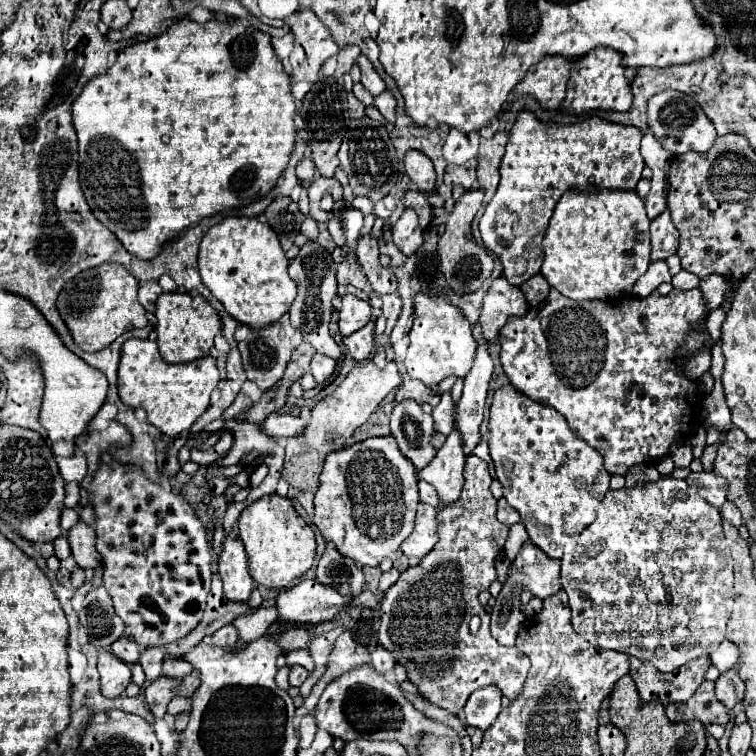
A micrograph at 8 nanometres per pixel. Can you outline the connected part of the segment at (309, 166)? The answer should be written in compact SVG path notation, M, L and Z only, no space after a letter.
M303 157L299 161L299 165L297 165L297 177L299 177L299 181L303 185L307 185L307 183L313 181L313 177L315 177L315 165L313 165L313 161L309 157Z

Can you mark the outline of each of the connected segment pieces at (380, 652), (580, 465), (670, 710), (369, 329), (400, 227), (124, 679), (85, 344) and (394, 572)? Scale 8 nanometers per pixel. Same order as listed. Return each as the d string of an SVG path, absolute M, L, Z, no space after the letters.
M377 647L371 655L371 667L379 675L389 675L395 667L395 659L383 647Z
M503 385L495 391L489 411L489 453L495 463L497 479L503 485L503 497L519 511L529 539L549 557L561 559L565 545L571 543L569 537L579 535L595 521L597 505L609 489L611 475L605 471L601 455L591 445L573 435L563 415L551 407L531 401L513 385Z
M703 681L703 685L699 685L699 689L693 693L689 701L669 703L665 711L667 711L667 717L675 723L697 719L703 725L709 725L709 723L727 725L729 721L729 709L715 697L711 681Z
M371 317L371 321L363 329L359 329L357 333L343 337L343 345L347 347L347 353L353 359L357 359L357 361L369 359L369 355L373 353L373 343L375 343L373 331L375 331L375 317Z
M405 209L403 215L391 225L391 239L405 255L415 255L415 251L423 243L423 229L417 223L417 215L413 209Z
M99 651L97 671L101 679L101 693L105 697L119 697L131 681L131 669L127 663L119 661L111 651Z
M103 263L87 269L65 283L57 309L67 323L75 343L87 353L95 353L111 345L125 331L145 327L147 317L143 305L137 301L139 281L119 263Z
M395 567L389 569L387 573L383 573L383 575L381 575L381 581L379 581L379 591L385 593L385 591L399 579L399 575L401 575L401 573L399 573L399 569L395 569Z

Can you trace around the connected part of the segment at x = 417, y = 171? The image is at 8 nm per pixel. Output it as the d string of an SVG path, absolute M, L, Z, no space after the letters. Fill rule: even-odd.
M409 149L403 155L403 165L409 175L409 179L415 183L415 189L423 193L435 191L435 169L431 165L431 159L419 153L417 149Z

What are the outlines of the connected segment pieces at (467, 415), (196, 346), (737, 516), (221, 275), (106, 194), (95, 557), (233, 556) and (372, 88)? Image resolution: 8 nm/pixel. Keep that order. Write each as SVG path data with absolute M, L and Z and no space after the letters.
M479 339L477 351L475 351L475 361L465 377L465 387L463 387L463 397L457 403L457 425L463 435L463 445L465 445L465 455L471 455L475 445L481 441L479 435L479 425L483 421L483 407L485 407L485 397L487 397L487 387L489 379L493 373L493 361L489 355L489 343Z
M161 293L155 309L157 317L157 345L167 363L187 363L191 359L205 357L213 351L213 339L221 333L221 319L217 311L201 297L193 293Z
M727 501L727 503L719 509L719 513L721 513L723 521L727 521L729 525L733 525L735 529L741 527L741 513L739 513L739 509L737 509L731 501Z
M225 217L213 225L199 247L199 273L205 287L239 323L261 327L279 321L289 311L297 285L287 275L289 259L271 225L257 217Z
M193 19L175 21L159 37L153 37L149 41L139 41L119 51L117 61L109 67L109 71L105 75L93 77L71 107L73 127L79 139L79 183L87 199L87 205L91 207L93 215L117 235L117 239L125 245L129 253L141 259L151 259L161 251L165 243L173 241L179 231L197 223L199 219L211 217L215 213L239 207L255 199L261 199L271 191L271 187L275 185L277 177L283 173L289 161L289 155L293 151L295 109L297 107L291 95L291 79L283 71L283 65L277 59L277 55L273 53L271 37L267 33L255 31L253 27L245 27L241 23L237 25L221 23L217 19L211 19L203 25Z
M77 523L69 529L67 541L71 545L71 553L79 567L83 569L95 569L101 565L99 551L95 549L95 531L87 523Z
M231 531L223 541L219 555L219 575L223 579L223 593L231 601L247 601L253 591L253 579L249 575L249 561L239 541L237 531Z
M359 55L359 61L357 61L359 69L361 69L361 83L363 87L371 93L371 95L377 95L385 89L385 83L383 79L373 71L373 65L369 63L369 59L365 55Z

